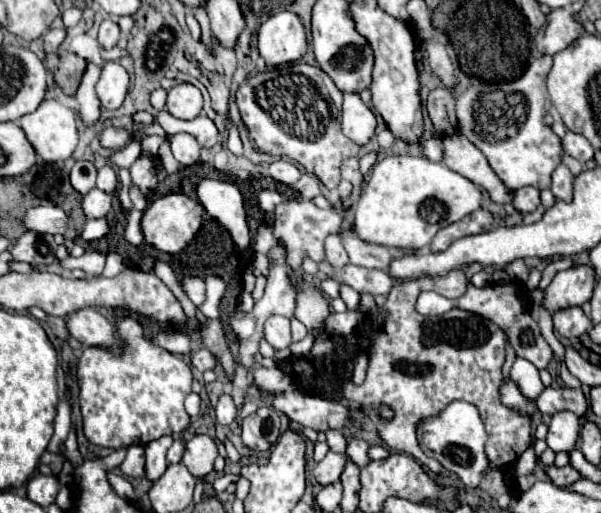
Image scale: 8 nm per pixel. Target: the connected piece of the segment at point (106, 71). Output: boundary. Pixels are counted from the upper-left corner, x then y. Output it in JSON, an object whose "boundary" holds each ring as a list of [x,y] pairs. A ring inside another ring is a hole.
{"boundary":[[[105,62],[95,90],[97,90],[97,96],[99,96],[103,108],[117,110],[129,92],[127,70],[117,62]]]}

